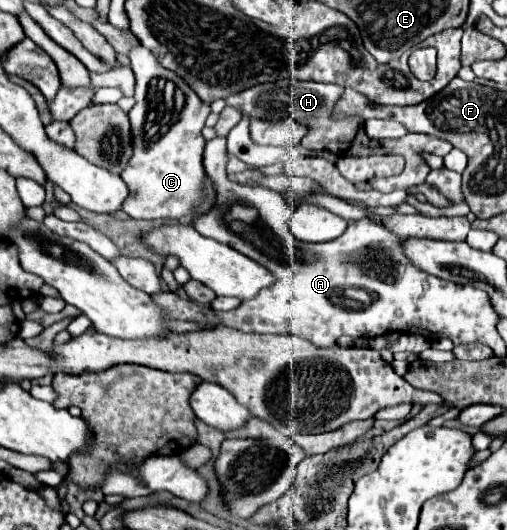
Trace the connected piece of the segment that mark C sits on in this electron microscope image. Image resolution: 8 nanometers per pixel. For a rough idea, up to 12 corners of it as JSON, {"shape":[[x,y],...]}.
{"shape":[[144,46],[122,210],[194,216],[210,106]]}

